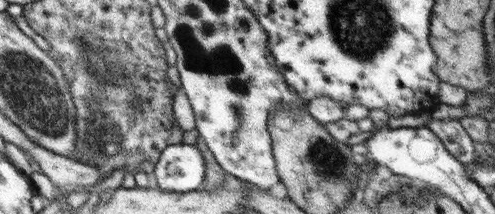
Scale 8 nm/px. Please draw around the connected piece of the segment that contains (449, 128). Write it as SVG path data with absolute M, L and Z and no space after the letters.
M433 119L428 127L439 137L445 148L464 164L475 162L477 153L473 139L457 119Z

